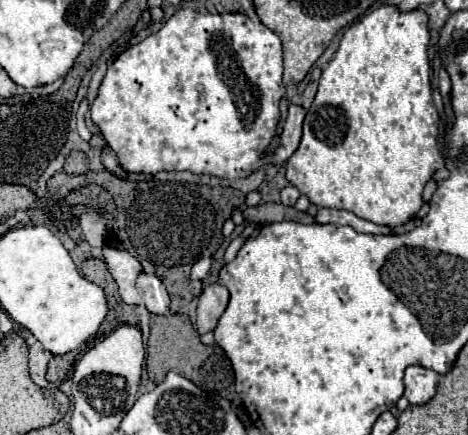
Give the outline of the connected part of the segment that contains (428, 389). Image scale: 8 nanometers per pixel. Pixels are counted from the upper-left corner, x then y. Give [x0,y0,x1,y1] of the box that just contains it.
[405,366,439,404]

